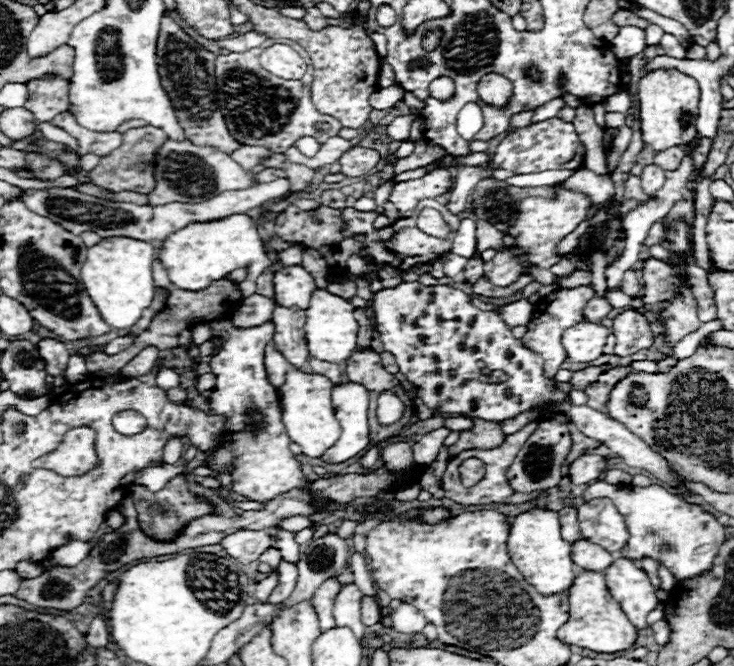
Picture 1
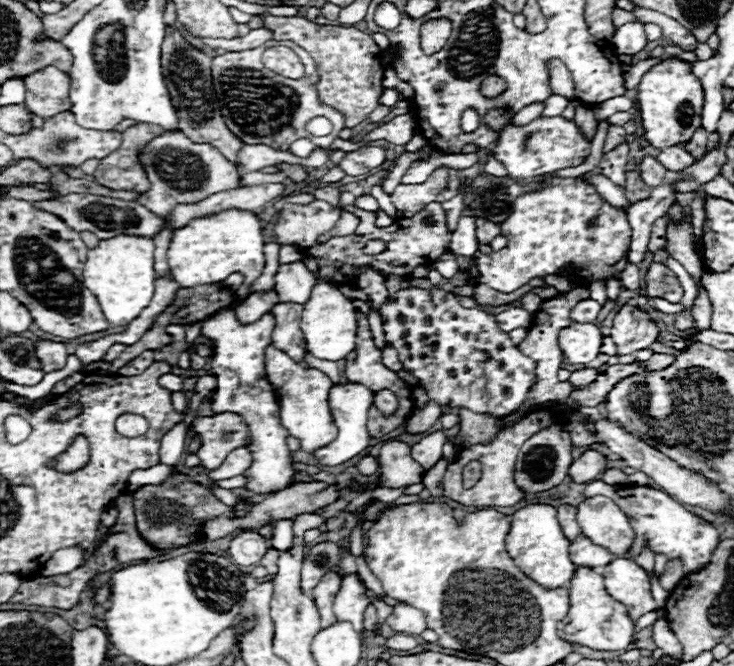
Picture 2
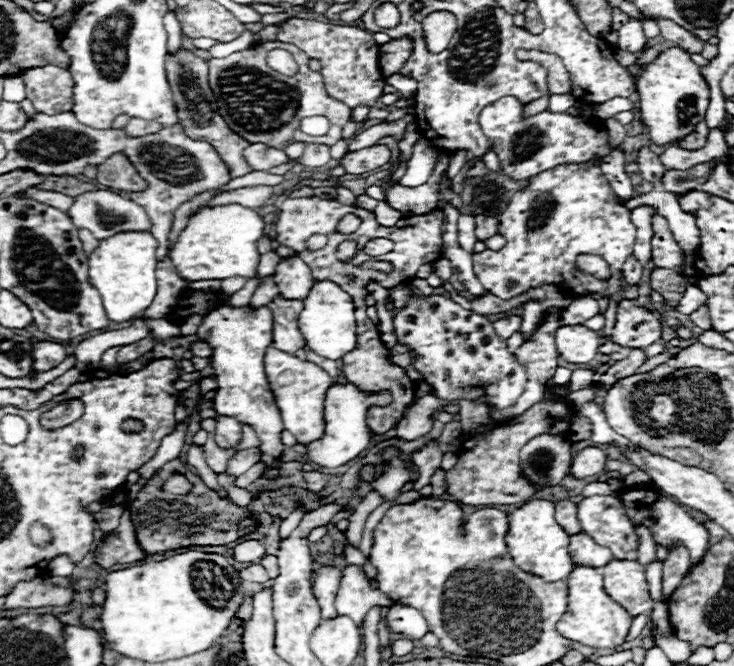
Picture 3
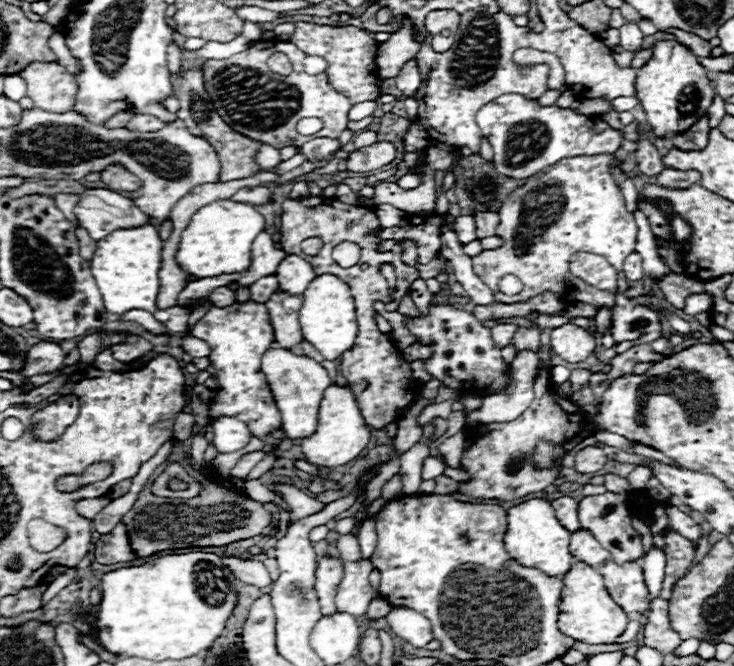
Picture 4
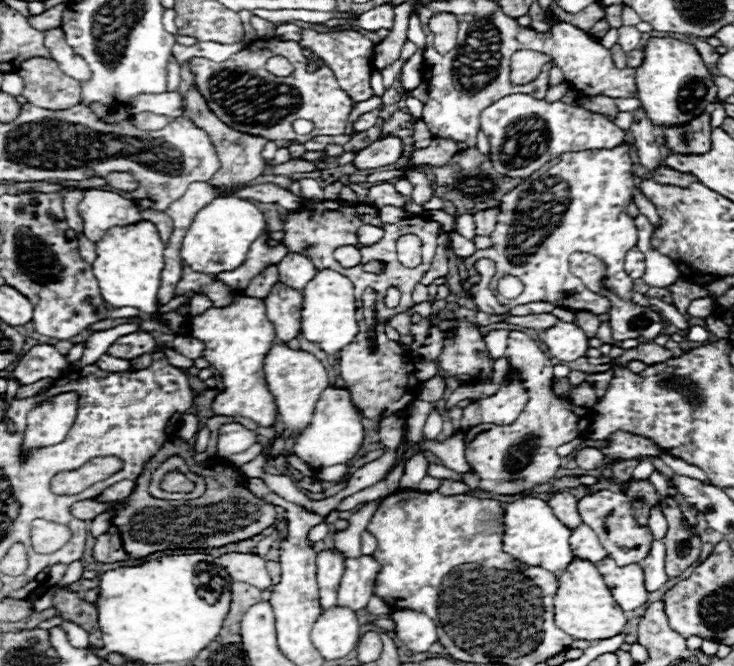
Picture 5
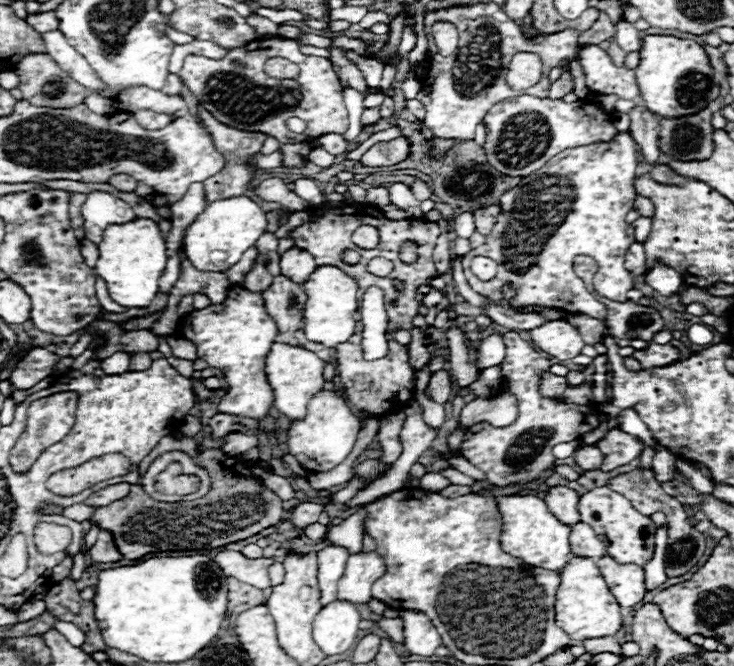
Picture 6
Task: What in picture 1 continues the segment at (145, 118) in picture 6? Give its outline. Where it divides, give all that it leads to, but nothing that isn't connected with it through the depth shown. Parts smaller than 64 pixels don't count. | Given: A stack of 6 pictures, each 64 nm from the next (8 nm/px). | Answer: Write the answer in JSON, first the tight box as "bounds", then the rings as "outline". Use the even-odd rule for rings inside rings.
{"bounds":[88,126,168,194],"outline":[[[142,126],[142,128],[132,128],[128,132],[122,134],[124,142],[120,148],[116,148],[114,152],[110,152],[108,156],[104,156],[100,160],[100,164],[88,172],[88,178],[92,184],[106,188],[110,192],[122,192],[122,190],[130,190],[130,192],[140,192],[140,194],[150,194],[156,188],[156,180],[154,180],[154,152],[158,152],[162,148],[162,144],[168,140],[166,132],[162,132],[160,128],[154,126]]]}

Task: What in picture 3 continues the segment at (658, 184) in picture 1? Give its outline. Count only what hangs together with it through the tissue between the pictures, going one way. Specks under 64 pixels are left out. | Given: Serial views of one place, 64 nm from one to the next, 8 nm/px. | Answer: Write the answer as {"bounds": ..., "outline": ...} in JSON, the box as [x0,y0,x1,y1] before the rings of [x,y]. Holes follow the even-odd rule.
{"bounds":[638,148,666,182],"outline":[[[642,148],[638,152],[638,168],[646,182],[660,182],[666,172],[664,164],[658,160],[654,152],[650,152],[650,148]]]}

